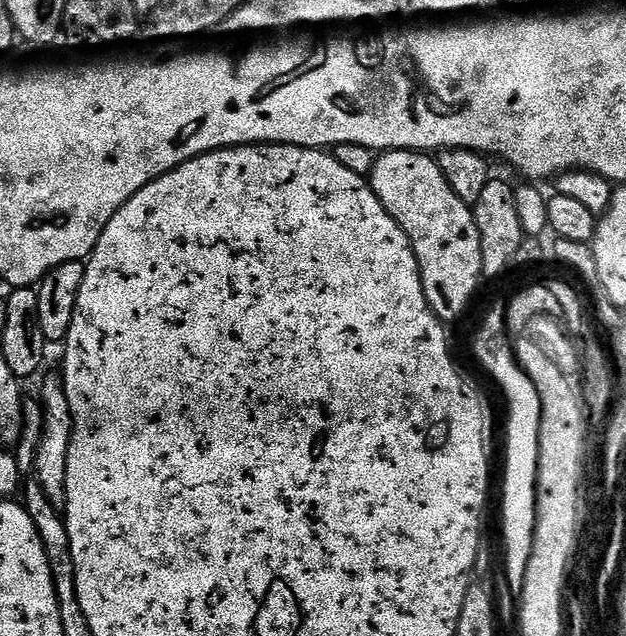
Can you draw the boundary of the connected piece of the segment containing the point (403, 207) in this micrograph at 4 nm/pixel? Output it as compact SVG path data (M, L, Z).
M383 151L375 158L374 168L368 176L370 188L376 193L380 205L404 229L412 249L416 253L416 261L422 278L424 297L434 310L439 320L458 319L470 307L474 294L478 291L478 283L483 282L482 254L480 253L480 229L476 229L476 221L471 204L460 201L452 189L452 185L444 177L437 158L420 151Z

